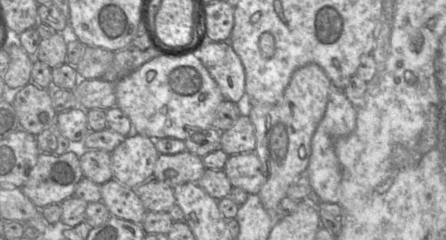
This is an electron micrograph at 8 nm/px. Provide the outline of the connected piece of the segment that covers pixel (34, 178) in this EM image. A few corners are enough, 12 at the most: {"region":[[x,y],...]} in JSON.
{"region":[[76,153],[40,154],[21,189],[37,208],[72,197]]}

